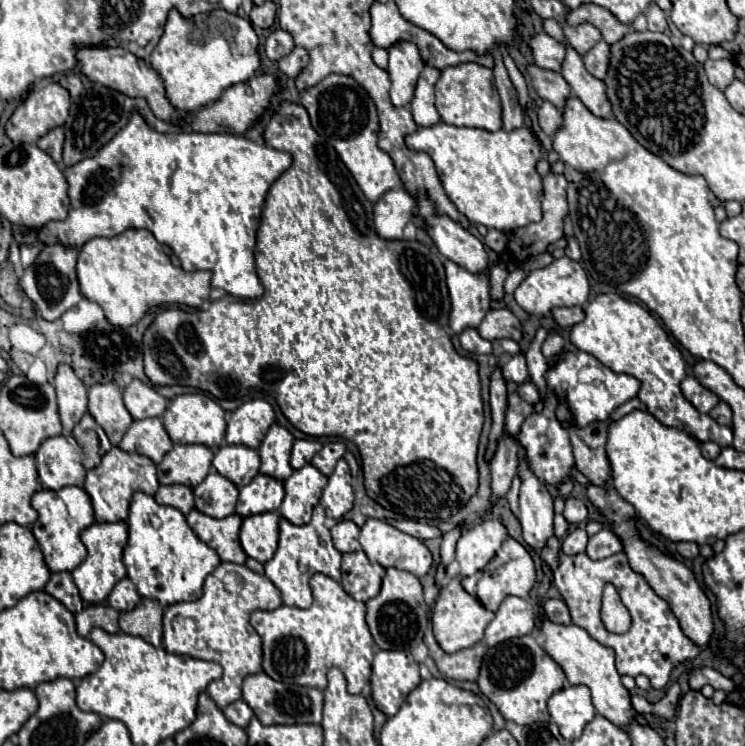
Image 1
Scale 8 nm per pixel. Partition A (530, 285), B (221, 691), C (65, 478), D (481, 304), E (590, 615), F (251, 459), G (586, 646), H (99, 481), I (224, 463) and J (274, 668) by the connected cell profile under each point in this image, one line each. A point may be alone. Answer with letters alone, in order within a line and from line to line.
A
B
C
D
E
F I
G
H
J

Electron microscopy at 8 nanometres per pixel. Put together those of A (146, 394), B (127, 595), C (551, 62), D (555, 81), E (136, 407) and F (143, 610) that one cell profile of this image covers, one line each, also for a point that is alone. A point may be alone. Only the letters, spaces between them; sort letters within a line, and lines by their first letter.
A E
B
C
D
F

